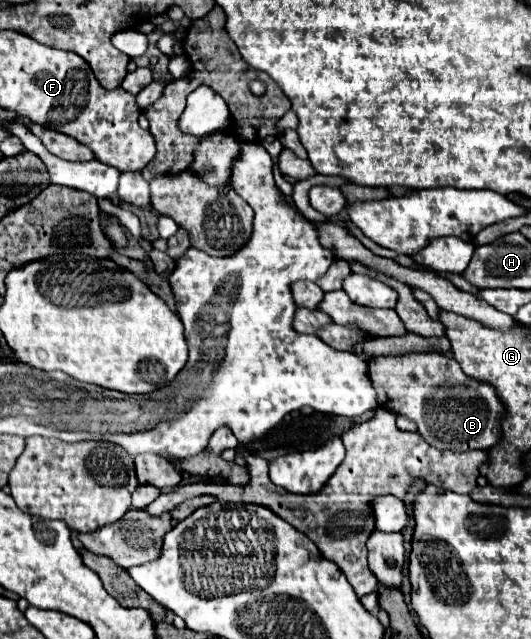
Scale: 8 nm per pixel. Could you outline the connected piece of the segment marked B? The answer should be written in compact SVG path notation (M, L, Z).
M443 354L377 356L367 362L369 380L383 410L401 414L417 424L425 442L439 450L491 450L501 440L501 422L507 408L489 382L465 376L457 360Z

